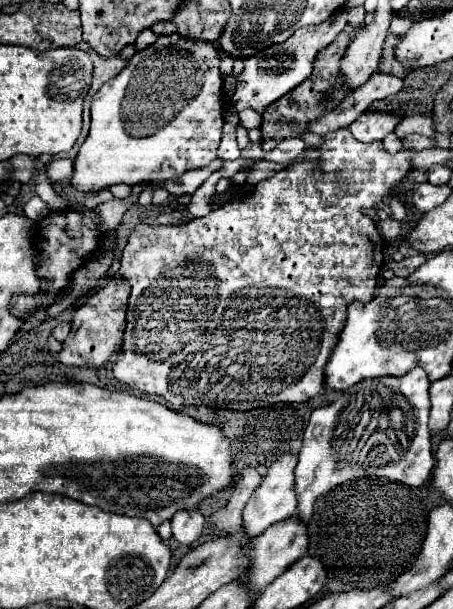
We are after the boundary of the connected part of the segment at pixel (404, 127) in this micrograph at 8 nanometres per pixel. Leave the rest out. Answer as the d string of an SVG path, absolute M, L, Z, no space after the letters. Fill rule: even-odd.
M427 113L423 117L405 117L397 127L395 133L399 139L405 139L409 133L419 133L435 139L437 131L433 131L433 113Z

